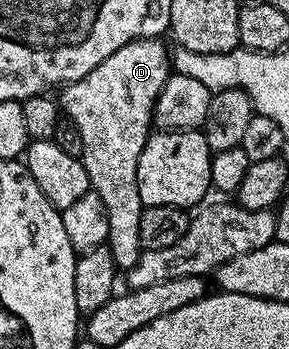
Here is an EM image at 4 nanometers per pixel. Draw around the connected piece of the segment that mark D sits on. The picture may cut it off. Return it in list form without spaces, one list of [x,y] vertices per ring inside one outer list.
[[[138,38],[134,42],[124,44],[124,48],[116,48],[104,64],[96,64],[88,76],[75,82],[68,82],[61,87],[60,110],[76,128],[80,128],[80,140],[84,140],[82,163],[88,172],[90,189],[104,200],[104,208],[108,212],[108,236],[106,245],[112,252],[112,260],[116,260],[119,271],[125,272],[136,264],[142,255],[140,244],[140,216],[143,204],[140,200],[140,188],[136,180],[136,168],[140,164],[140,152],[144,152],[144,144],[152,133],[154,105],[172,73],[172,58],[166,54],[166,46],[158,38]]]

